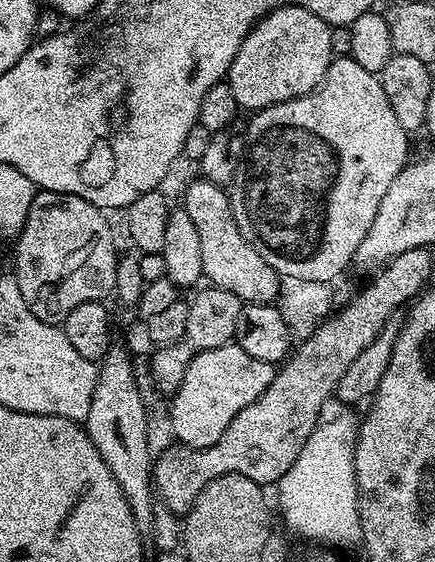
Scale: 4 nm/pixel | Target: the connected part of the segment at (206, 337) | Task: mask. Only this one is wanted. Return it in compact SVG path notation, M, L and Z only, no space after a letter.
M208 285L205 288L189 302L185 338L154 351L151 368L149 368L150 374L155 384L161 386L166 395L173 394L180 387L182 377L185 376L185 371L195 352L221 347L235 338L238 313L242 306L240 299L221 287Z

